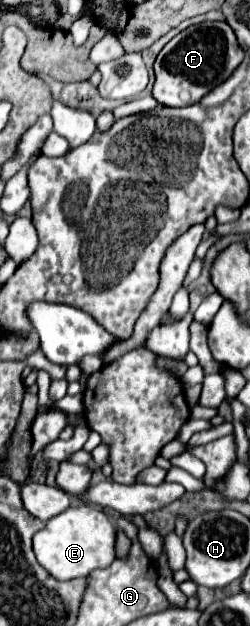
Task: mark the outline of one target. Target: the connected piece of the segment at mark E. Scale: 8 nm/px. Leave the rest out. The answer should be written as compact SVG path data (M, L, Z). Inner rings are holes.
M72 506L64 510L62 514L58 514L54 520L48 520L46 528L34 534L34 554L38 562L58 580L72 580L72 578L88 576L92 570L106 568L116 560L116 530L118 528L102 510L92 508L92 506Z

